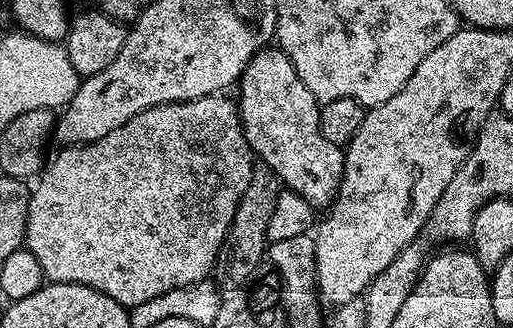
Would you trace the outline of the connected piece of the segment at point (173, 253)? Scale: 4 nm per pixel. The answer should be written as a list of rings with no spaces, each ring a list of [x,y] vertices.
[[[225,95],[152,105],[147,111],[135,115],[135,119],[127,119],[123,127],[115,127],[111,135],[103,135],[103,139],[88,141],[86,145],[70,145],[60,152],[54,161],[52,158],[42,168],[35,181],[37,186],[32,186],[27,207],[24,248],[29,249],[35,259],[39,259],[39,267],[43,267],[50,282],[89,285],[126,307],[147,303],[147,299],[155,299],[155,295],[163,295],[172,289],[194,285],[206,280],[214,272],[219,247],[227,235],[227,227],[231,227],[231,219],[235,219],[235,207],[239,207],[239,199],[243,199],[243,191],[247,191],[247,183],[251,183],[255,164],[255,154],[249,148],[245,131],[241,128],[237,102],[233,99],[228,101]]]

